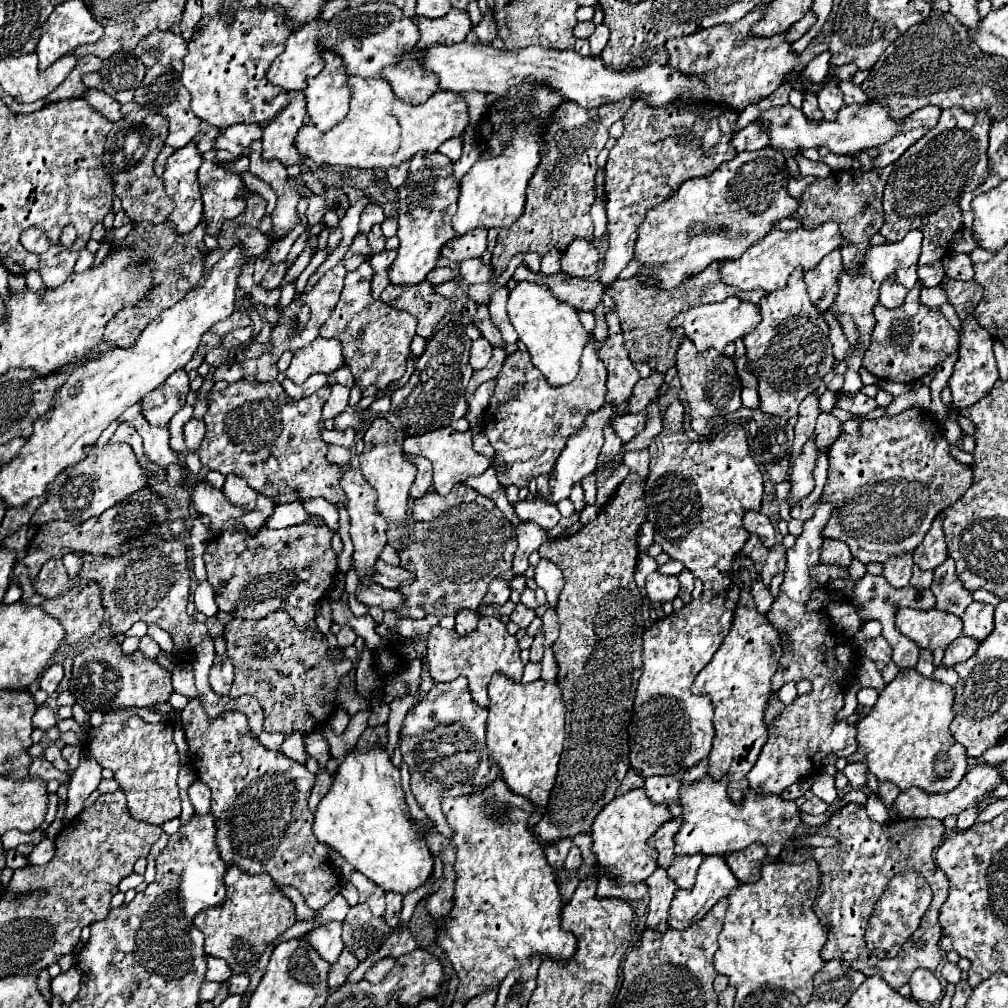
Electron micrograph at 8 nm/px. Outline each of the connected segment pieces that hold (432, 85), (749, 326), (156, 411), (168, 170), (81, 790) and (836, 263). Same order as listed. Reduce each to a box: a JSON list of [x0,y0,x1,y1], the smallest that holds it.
[[381,53,439,103],[671,297,761,351],[143,369,189,427],[163,143,203,235],[63,755,103,821],[805,249,843,313]]

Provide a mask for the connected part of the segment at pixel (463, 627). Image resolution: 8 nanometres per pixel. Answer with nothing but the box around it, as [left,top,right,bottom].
[455,611,479,637]

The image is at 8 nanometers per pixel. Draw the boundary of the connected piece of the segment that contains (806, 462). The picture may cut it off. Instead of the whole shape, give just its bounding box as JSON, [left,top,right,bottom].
[787,439,817,507]

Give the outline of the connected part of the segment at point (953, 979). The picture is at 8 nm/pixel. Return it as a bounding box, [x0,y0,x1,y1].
[941,963,961,983]

